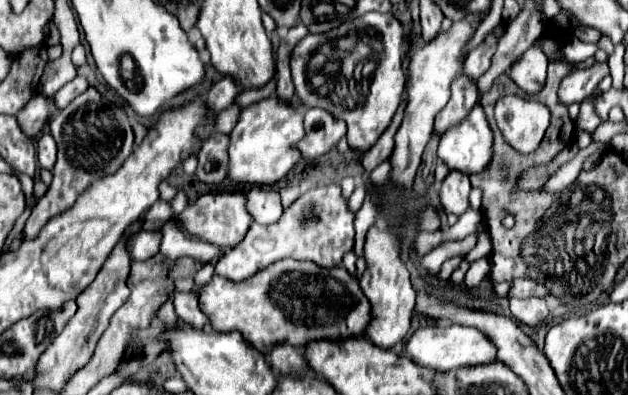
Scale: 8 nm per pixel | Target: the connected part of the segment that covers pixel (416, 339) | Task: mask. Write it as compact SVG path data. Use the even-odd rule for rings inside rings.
M431 325L431 327L419 329L409 339L407 351L415 363L435 371L451 371L451 369L497 361L497 347L489 341L489 337L475 327L463 327L463 325Z

